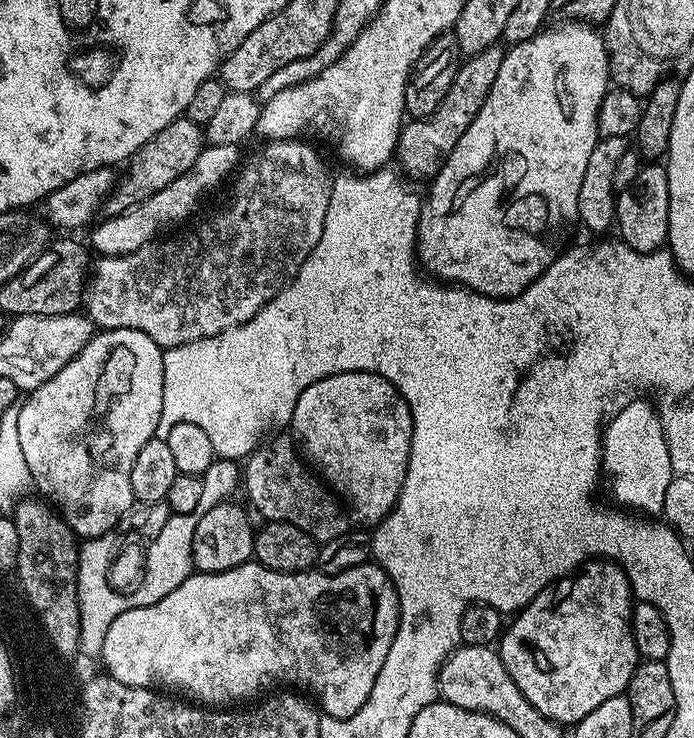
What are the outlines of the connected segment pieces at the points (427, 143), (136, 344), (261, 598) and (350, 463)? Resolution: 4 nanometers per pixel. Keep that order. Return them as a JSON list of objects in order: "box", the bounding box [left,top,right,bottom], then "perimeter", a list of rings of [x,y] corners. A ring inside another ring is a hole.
[{"box":[394,46,504,181],"perimeter":[[[493,46],[477,56],[465,59],[457,67],[454,82],[450,90],[446,90],[446,98],[442,98],[440,109],[424,120],[409,119],[401,127],[400,137],[396,140],[394,160],[404,167],[406,175],[413,176],[416,180],[426,179],[425,181],[436,176],[444,158],[452,155],[456,143],[463,140],[469,132],[468,127],[480,114],[482,104],[490,94],[490,86],[496,84],[498,70],[504,67],[504,53],[503,47]]]},{"box":[16,328,164,537],"perimeter":[[[109,328],[93,335],[79,355],[54,378],[31,389],[27,393],[28,401],[26,396],[19,405],[16,414],[18,446],[22,446],[22,458],[26,458],[32,483],[55,505],[77,537],[107,537],[108,531],[123,521],[126,510],[132,508],[130,470],[134,458],[138,458],[138,450],[156,436],[162,414],[163,389],[164,352],[154,338],[142,334],[142,330]]]},{"box":[102,562,401,720],"perimeter":[[[249,562],[225,572],[196,572],[188,576],[186,582],[182,582],[182,586],[178,586],[178,590],[170,590],[170,594],[166,594],[166,598],[162,598],[153,604],[142,604],[131,608],[122,614],[118,614],[118,618],[114,618],[114,622],[108,627],[102,653],[102,661],[104,660],[105,666],[108,667],[107,675],[131,689],[172,690],[168,688],[177,688],[178,691],[185,692],[185,694],[180,694],[185,697],[193,696],[193,698],[188,698],[204,706],[235,705],[232,696],[239,696],[242,702],[248,702],[248,692],[254,692],[258,697],[260,696],[256,691],[256,684],[271,684],[274,690],[299,690],[312,698],[315,697],[317,692],[320,692],[316,700],[324,696],[324,701],[319,703],[319,707],[325,717],[333,720],[350,719],[370,696],[368,684],[332,684],[332,680],[336,680],[336,668],[340,668],[340,680],[344,680],[344,664],[348,664],[348,660],[344,660],[344,648],[340,648],[340,660],[336,660],[336,640],[324,640],[324,644],[316,644],[316,640],[308,640],[308,636],[304,636],[304,624],[320,624],[320,596],[324,596],[324,620],[328,620],[328,624],[336,624],[336,628],[340,628],[340,612],[344,612],[344,616],[348,616],[348,612],[364,612],[364,620],[372,620],[372,624],[364,624],[364,632],[368,632],[368,636],[360,636],[360,632],[356,632],[356,636],[348,636],[348,640],[356,640],[356,644],[364,644],[364,640],[368,640],[368,652],[372,652],[372,644],[376,644],[376,664],[384,664],[387,661],[387,654],[390,653],[390,646],[396,640],[396,629],[400,627],[401,612],[399,603],[385,604],[386,598],[383,592],[376,583],[372,582],[371,568],[372,566],[369,563],[360,564],[358,567],[345,572],[325,576],[319,570],[275,572],[267,568],[265,564]]]},{"box":[290,372,412,526],"perimeter":[[[340,372],[336,376],[322,378],[302,390],[292,411],[290,436],[314,468],[316,463],[315,471],[323,477],[327,487],[343,501],[346,508],[348,503],[350,516],[352,511],[354,519],[376,526],[395,509],[396,499],[400,497],[404,485],[408,455],[412,449],[412,417],[401,389],[395,388],[385,376],[377,376],[375,372]]]}]

